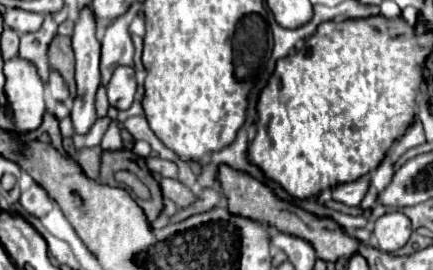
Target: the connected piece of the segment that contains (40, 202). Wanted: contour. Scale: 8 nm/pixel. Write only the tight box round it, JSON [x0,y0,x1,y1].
[21,183,55,217]

